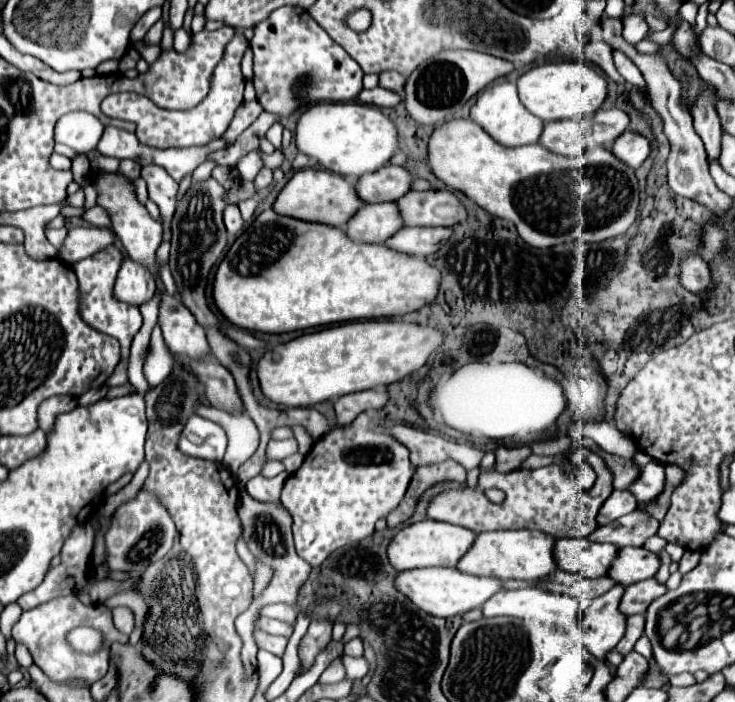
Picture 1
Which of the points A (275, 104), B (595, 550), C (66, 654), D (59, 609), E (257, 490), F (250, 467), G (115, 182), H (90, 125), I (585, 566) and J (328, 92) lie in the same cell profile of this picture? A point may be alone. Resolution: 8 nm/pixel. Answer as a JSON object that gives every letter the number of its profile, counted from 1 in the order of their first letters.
{"A":1,"B":2,"C":3,"D":3,"E":4,"F":5,"G":6,"H":7,"I":2,"J":1}

